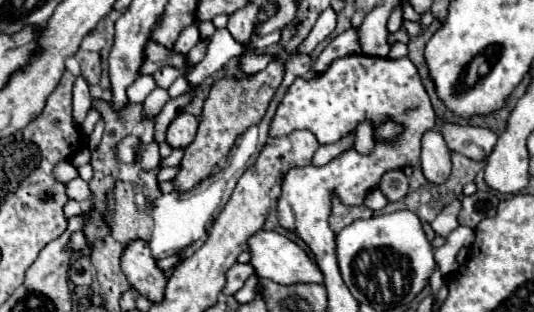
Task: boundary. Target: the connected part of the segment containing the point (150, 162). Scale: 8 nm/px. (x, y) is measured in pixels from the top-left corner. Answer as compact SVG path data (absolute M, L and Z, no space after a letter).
M153 140L153 142L147 144L147 148L143 150L141 166L143 166L145 170L149 170L149 168L155 168L155 166L159 164L159 160L161 160L161 156L159 156L159 144Z

